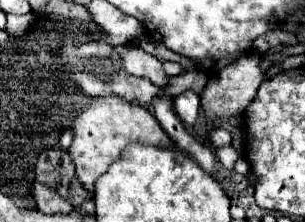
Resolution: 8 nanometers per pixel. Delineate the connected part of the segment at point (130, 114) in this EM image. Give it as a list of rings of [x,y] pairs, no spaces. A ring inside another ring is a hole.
[[[105,96],[105,98],[95,98],[93,104],[89,104],[87,110],[83,110],[75,120],[75,138],[71,144],[71,158],[77,168],[77,176],[83,182],[83,186],[93,192],[95,180],[107,172],[107,168],[121,158],[123,150],[127,144],[149,144],[149,146],[163,146],[163,148],[175,148],[171,138],[163,132],[163,128],[157,124],[157,120],[143,108],[143,106],[133,106],[129,102],[123,102],[117,96]]]

